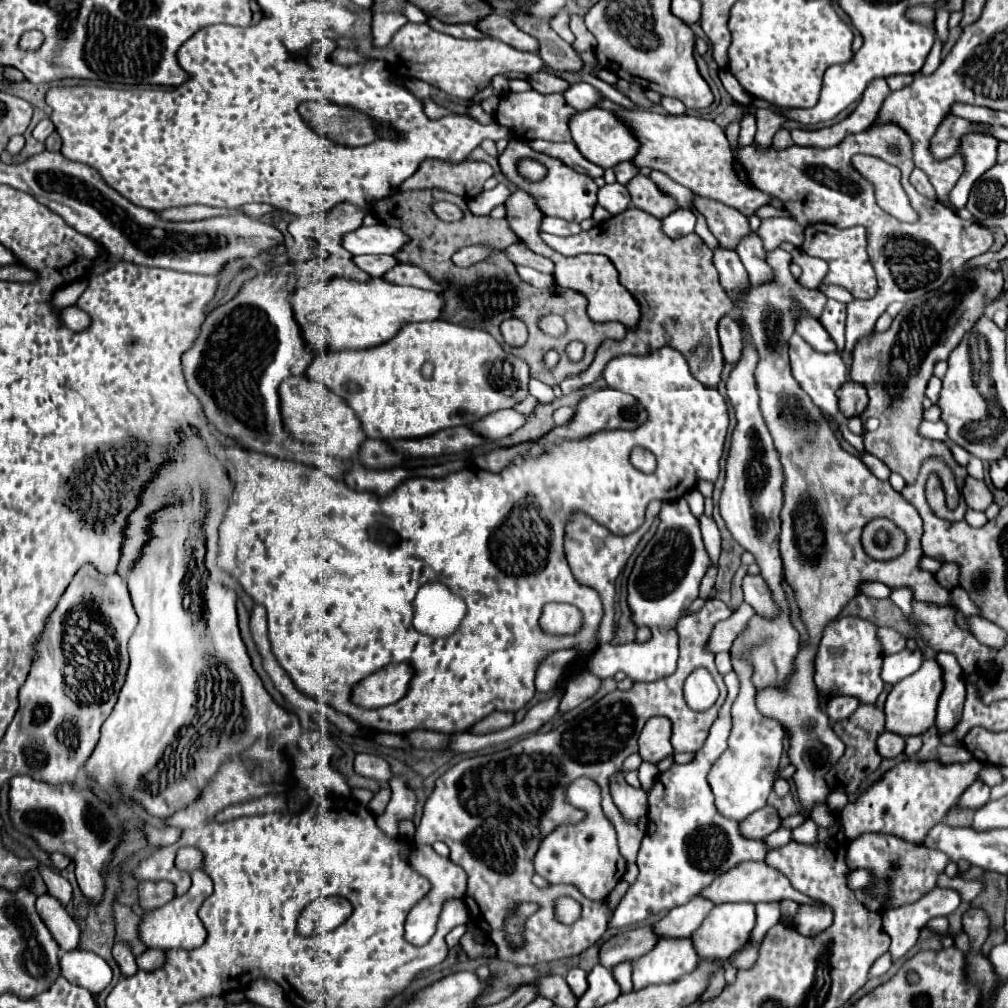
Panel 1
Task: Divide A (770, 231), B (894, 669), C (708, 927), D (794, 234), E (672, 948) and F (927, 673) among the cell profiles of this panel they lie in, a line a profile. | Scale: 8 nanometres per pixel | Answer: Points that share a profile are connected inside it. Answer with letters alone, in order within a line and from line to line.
A D
B
C
E
F

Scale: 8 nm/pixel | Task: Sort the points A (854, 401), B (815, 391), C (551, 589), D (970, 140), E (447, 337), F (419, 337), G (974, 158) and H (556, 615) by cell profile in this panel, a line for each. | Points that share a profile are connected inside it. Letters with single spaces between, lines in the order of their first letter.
A
B
C
D G
E F
H

